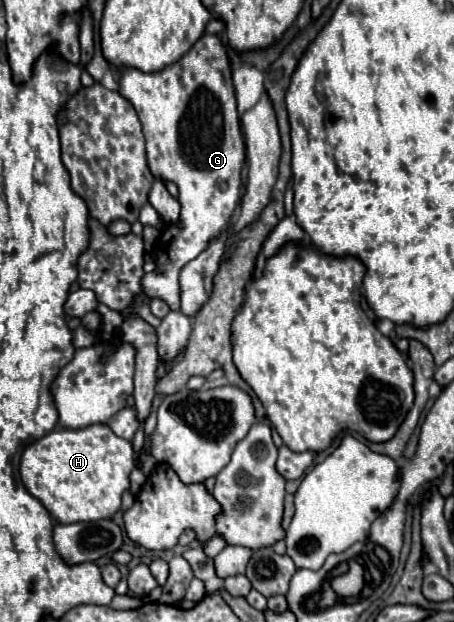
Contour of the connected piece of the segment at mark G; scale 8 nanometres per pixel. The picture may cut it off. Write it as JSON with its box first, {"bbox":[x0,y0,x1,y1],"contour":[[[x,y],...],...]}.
{"bbox":[119,34,245,310],"contour":[[[203,34],[181,60],[161,72],[125,68],[119,92],[133,104],[143,126],[151,174],[171,180],[179,188],[181,228],[161,232],[155,248],[155,264],[161,274],[145,274],[141,282],[147,296],[163,298],[171,310],[179,310],[179,270],[197,258],[217,232],[229,228],[241,194],[245,140],[227,50],[219,36]]]}

